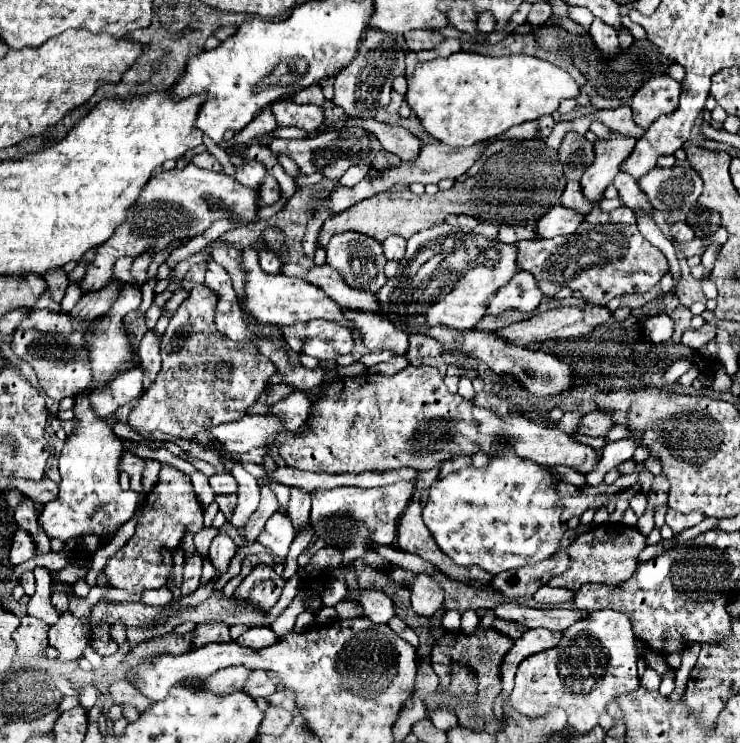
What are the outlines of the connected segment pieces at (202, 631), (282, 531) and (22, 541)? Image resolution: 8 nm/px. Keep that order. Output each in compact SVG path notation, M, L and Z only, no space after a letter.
M208 623L208 625L198 625L194 629L194 643L198 645L206 645L210 641L230 641L230 625L224 623Z
M274 513L274 515L266 521L266 527L264 527L264 531L260 533L258 541L260 541L264 547L272 549L274 555L286 557L294 535L296 535L296 531L294 531L294 527L292 527L292 521L290 521L286 515L282 515L282 513Z
M18 529L12 539L12 551L10 551L10 563L20 565L36 555L36 543L32 543L32 535L28 531Z

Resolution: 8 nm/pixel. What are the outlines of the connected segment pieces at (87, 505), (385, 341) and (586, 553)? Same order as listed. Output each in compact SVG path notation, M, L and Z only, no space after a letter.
M88 401L74 403L74 419L78 421L76 435L66 439L60 455L60 493L54 501L44 505L38 519L48 537L56 537L64 543L86 535L108 537L134 515L140 499L137 492L124 491L118 483L118 457L122 445L106 421L90 409Z
M344 309L344 313L350 321L354 321L356 329L362 333L364 345L370 351L394 349L398 355L406 353L408 335L404 331L398 331L382 315L376 315L376 313L370 313L370 311L352 311L352 309Z
M604 523L604 525L592 527L588 533L578 535L576 541L568 547L572 565L562 575L550 579L548 585L566 587L572 591L578 591L584 583L620 585L620 581L628 579L634 573L638 555L640 551L644 551L644 547L646 547L646 537L638 529L628 527L624 523Z

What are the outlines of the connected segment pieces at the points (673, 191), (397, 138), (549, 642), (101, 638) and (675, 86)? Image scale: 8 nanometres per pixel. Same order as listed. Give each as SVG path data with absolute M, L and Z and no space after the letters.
M688 165L652 169L638 181L654 209L674 209L694 203L702 193L702 179Z
M352 117L344 119L344 127L346 125L348 127L364 127L366 131L372 131L372 135L376 135L376 139L380 141L382 149L398 155L402 161L416 159L420 145L422 145L418 137L414 137L408 129L404 129L400 125L380 123L376 119L352 119Z
M528 629L528 631L524 631L524 635L520 639L516 639L514 647L508 651L508 655L504 655L504 663L500 665L502 703L506 707L512 707L508 703L508 699L510 699L515 674L522 659L526 659L526 655L534 655L534 653L540 653L540 651L546 651L546 649L558 645L560 637L562 637L562 633L552 633L548 629Z
M62 591L52 593L52 605L60 613L58 623L54 623L48 631L48 643L58 651L56 661L76 661L84 657L84 649L88 645L102 657L118 651L118 643L110 635L112 625L108 621L94 625L88 619L78 619L70 611L64 611L64 607L68 607L68 595Z
M658 75L644 83L628 103L632 107L634 123L646 131L654 119L672 113L678 107L680 91L682 83L666 75Z

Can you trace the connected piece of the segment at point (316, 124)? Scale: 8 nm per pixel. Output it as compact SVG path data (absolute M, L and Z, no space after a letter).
M290 99L276 101L272 105L272 111L274 111L278 125L282 125L282 127L302 127L310 135L318 133L322 119L324 119L324 109L320 109L316 105L298 105L298 103L292 103Z

